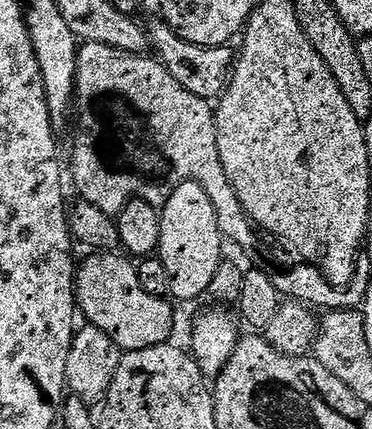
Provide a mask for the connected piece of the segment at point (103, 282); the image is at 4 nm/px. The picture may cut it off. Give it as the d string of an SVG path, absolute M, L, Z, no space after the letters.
M92 252L87 256L74 274L76 305L79 313L84 313L83 321L106 332L124 352L165 345L172 334L173 303L144 291L136 275L137 267L128 263L123 253Z

